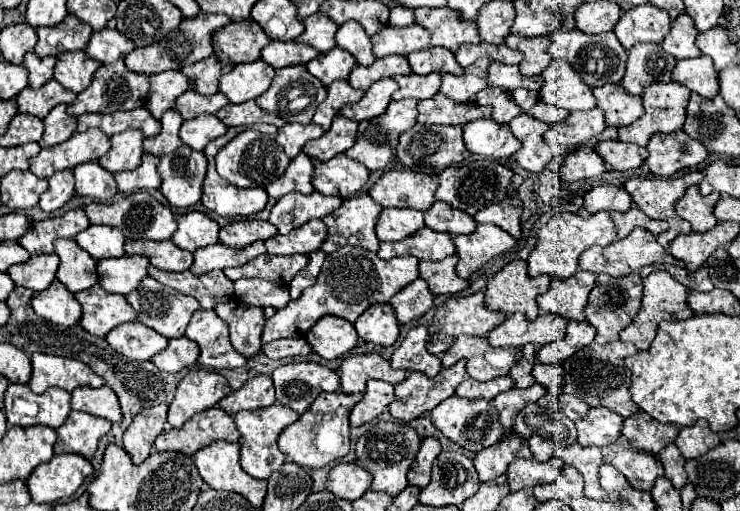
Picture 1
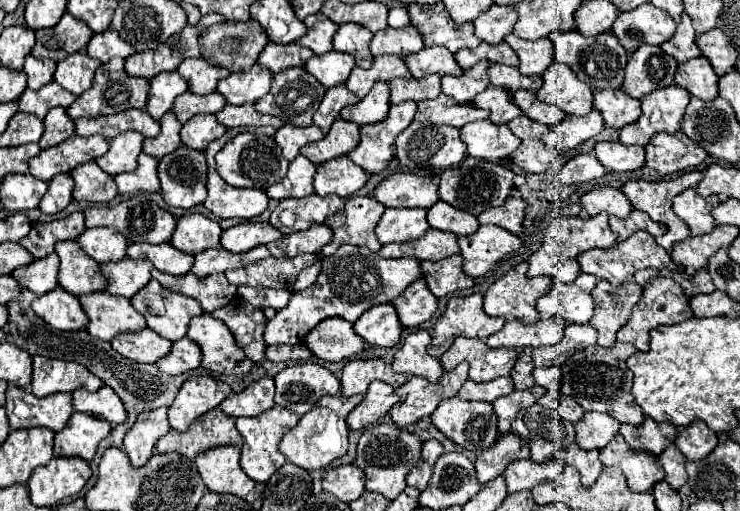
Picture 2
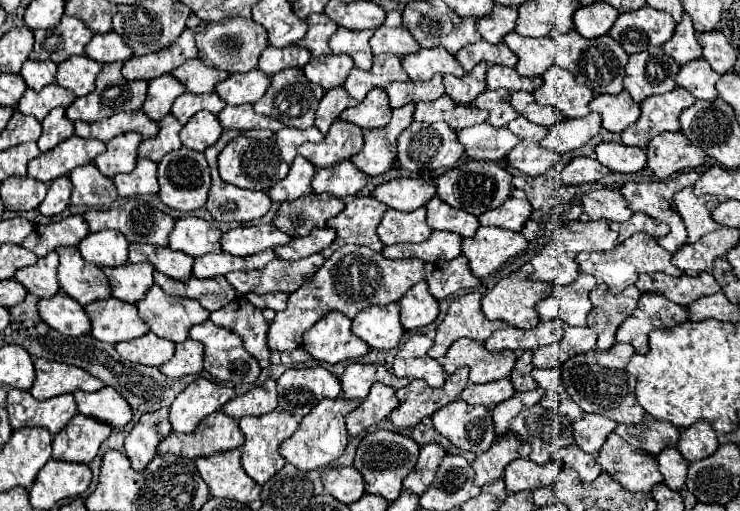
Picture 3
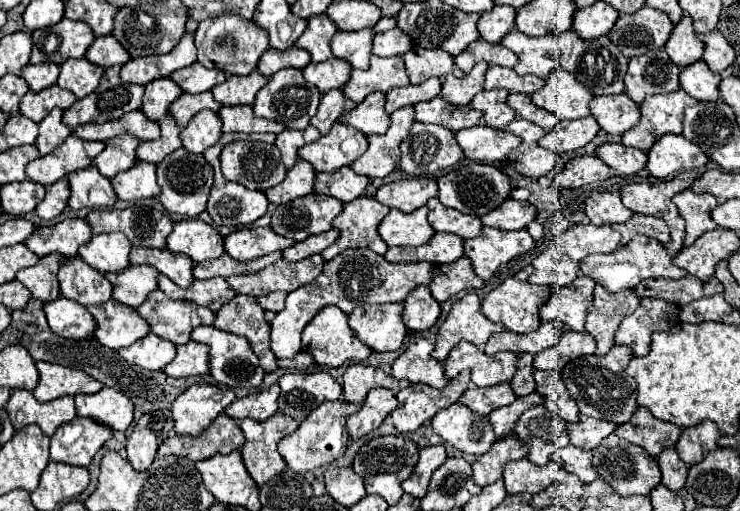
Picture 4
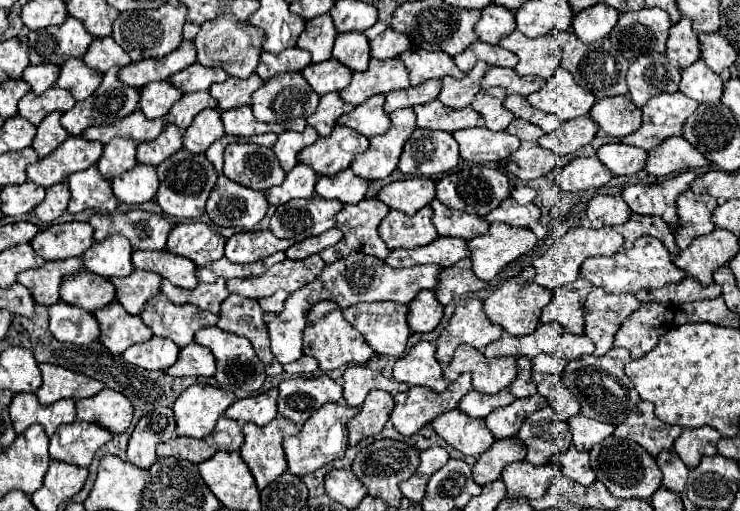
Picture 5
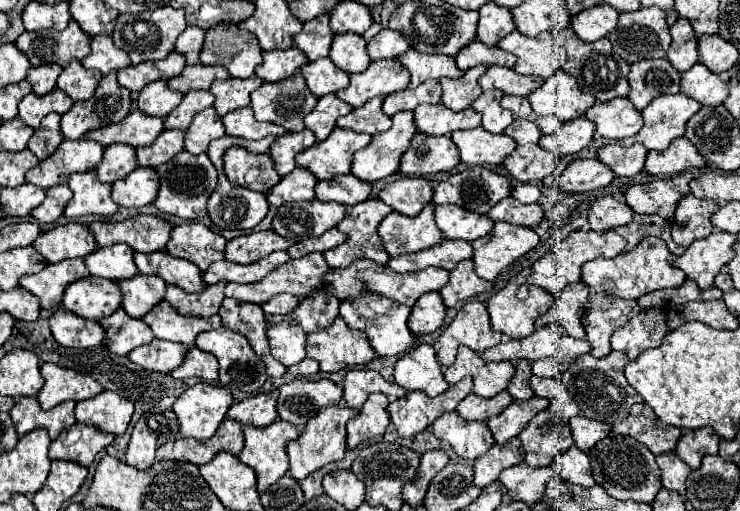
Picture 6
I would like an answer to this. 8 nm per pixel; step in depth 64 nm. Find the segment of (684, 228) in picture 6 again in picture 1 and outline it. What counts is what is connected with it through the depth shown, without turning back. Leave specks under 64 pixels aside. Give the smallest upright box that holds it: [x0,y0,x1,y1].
[676,186,720,232]

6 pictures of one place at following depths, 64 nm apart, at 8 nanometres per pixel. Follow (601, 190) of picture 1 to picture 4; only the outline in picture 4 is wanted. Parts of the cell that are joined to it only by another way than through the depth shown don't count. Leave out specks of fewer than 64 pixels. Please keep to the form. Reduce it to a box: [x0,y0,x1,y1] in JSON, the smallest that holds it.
[586,192,632,224]

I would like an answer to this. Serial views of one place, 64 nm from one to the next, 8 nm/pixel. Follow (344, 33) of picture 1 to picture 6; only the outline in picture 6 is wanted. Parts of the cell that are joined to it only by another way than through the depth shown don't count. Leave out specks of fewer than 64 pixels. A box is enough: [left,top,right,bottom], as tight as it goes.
[330,32,370,74]

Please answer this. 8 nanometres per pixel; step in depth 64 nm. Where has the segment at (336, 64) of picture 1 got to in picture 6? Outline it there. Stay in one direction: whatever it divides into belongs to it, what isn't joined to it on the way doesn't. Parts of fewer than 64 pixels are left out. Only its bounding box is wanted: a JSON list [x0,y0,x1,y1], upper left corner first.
[300,58,350,96]

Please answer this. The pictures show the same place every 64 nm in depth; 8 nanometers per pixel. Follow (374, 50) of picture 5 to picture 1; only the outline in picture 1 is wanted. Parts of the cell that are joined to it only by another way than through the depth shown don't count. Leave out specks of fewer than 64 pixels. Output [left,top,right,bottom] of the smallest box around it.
[372,24,430,58]

